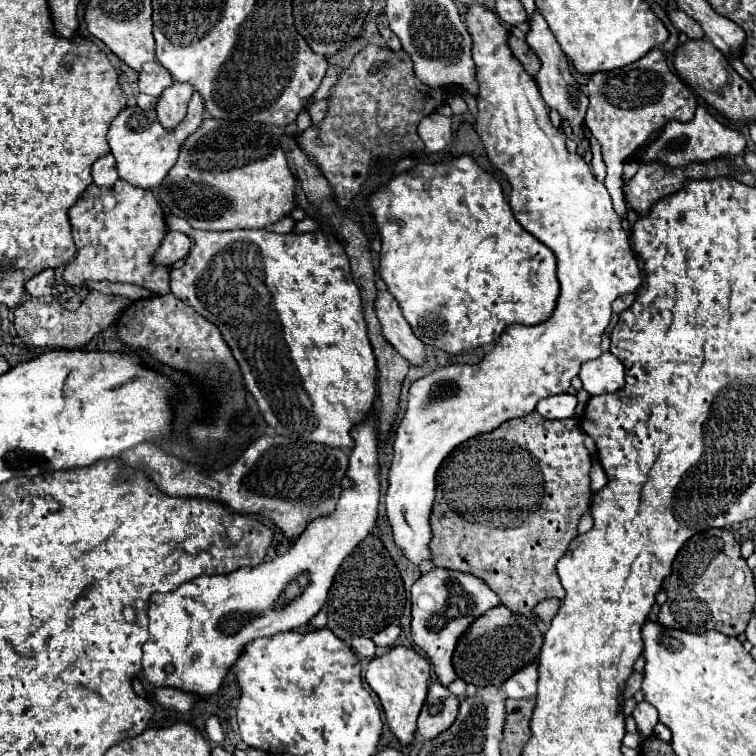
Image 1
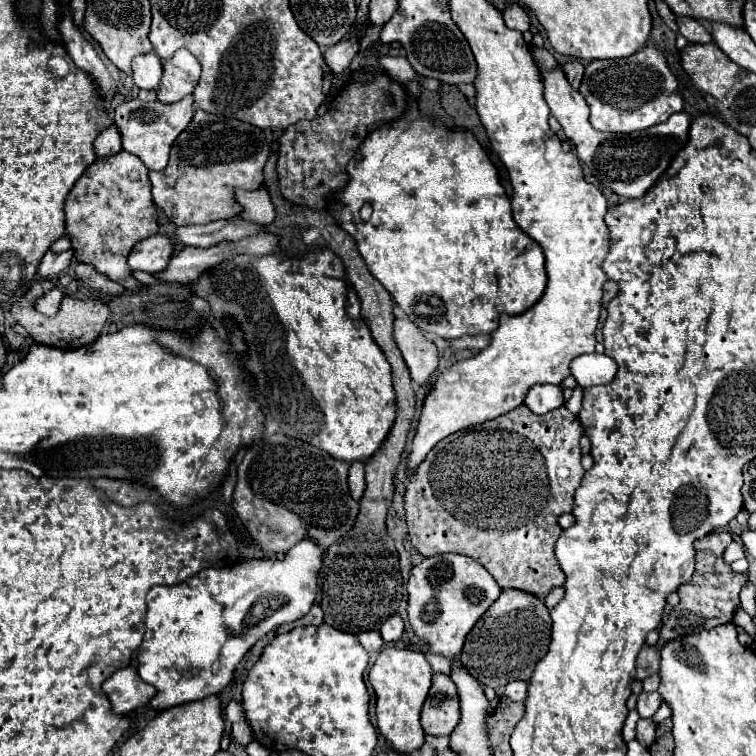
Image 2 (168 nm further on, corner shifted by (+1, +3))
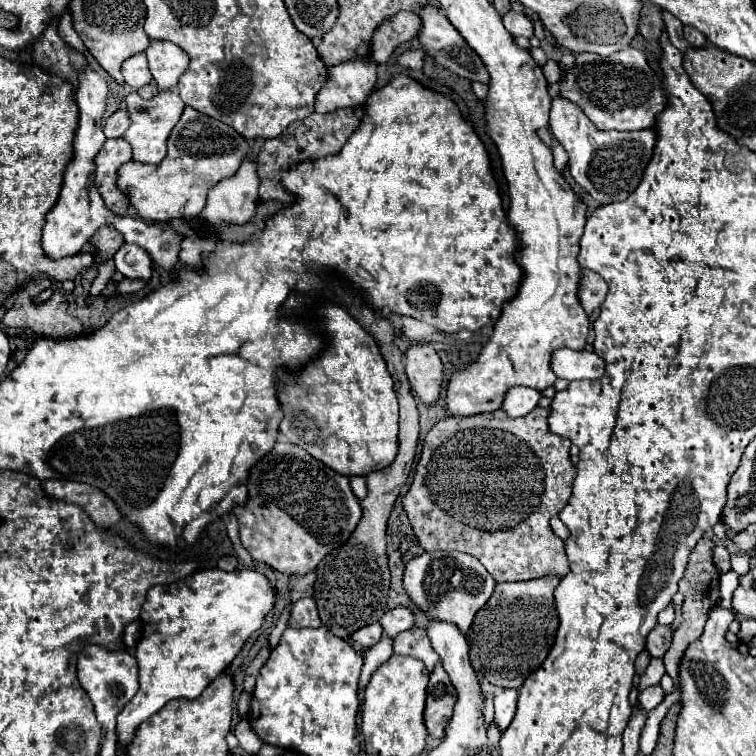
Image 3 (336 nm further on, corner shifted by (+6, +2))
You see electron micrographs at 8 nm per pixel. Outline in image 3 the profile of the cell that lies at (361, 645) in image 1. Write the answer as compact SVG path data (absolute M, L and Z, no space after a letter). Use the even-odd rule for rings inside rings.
M373 622L373 624L369 624L369 626L363 626L363 628L359 628L357 632L353 632L353 640L355 640L355 644L359 644L361 648L371 648L371 646L375 646L379 640L381 640L381 636L383 636L383 626L379 624L379 622Z

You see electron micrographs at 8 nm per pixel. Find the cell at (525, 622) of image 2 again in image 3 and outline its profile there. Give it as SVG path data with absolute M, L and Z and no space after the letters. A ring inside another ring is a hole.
M539 578L529 582L497 584L489 602L477 612L471 628L467 630L471 664L489 684L519 688L547 658L559 626L553 598L553 590L559 582L561 578Z

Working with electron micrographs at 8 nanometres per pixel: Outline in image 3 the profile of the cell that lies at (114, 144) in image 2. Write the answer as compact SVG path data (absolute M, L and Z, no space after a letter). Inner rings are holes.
M117 110L115 114L111 114L107 118L103 132L105 132L107 138L117 138L117 136L123 136L127 128L129 128L129 114L127 114L127 110Z

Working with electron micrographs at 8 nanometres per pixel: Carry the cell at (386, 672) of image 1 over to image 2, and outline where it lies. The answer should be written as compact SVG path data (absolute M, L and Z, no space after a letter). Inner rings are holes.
M382 649L374 661L368 679L376 693L376 719L380 733L392 743L398 753L412 753L422 747L424 731L420 727L420 709L430 689L430 663L424 653L408 649Z

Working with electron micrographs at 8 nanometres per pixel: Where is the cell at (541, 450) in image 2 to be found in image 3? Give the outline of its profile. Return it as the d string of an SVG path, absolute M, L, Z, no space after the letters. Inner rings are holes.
M535 408L521 418L509 418L497 410L467 418L451 416L429 430L413 484L403 500L413 530L427 552L459 550L477 556L497 582L569 574L563 540L553 534L549 520L563 510L571 496L575 466L569 460L571 442L549 430L547 416L549 408Z

